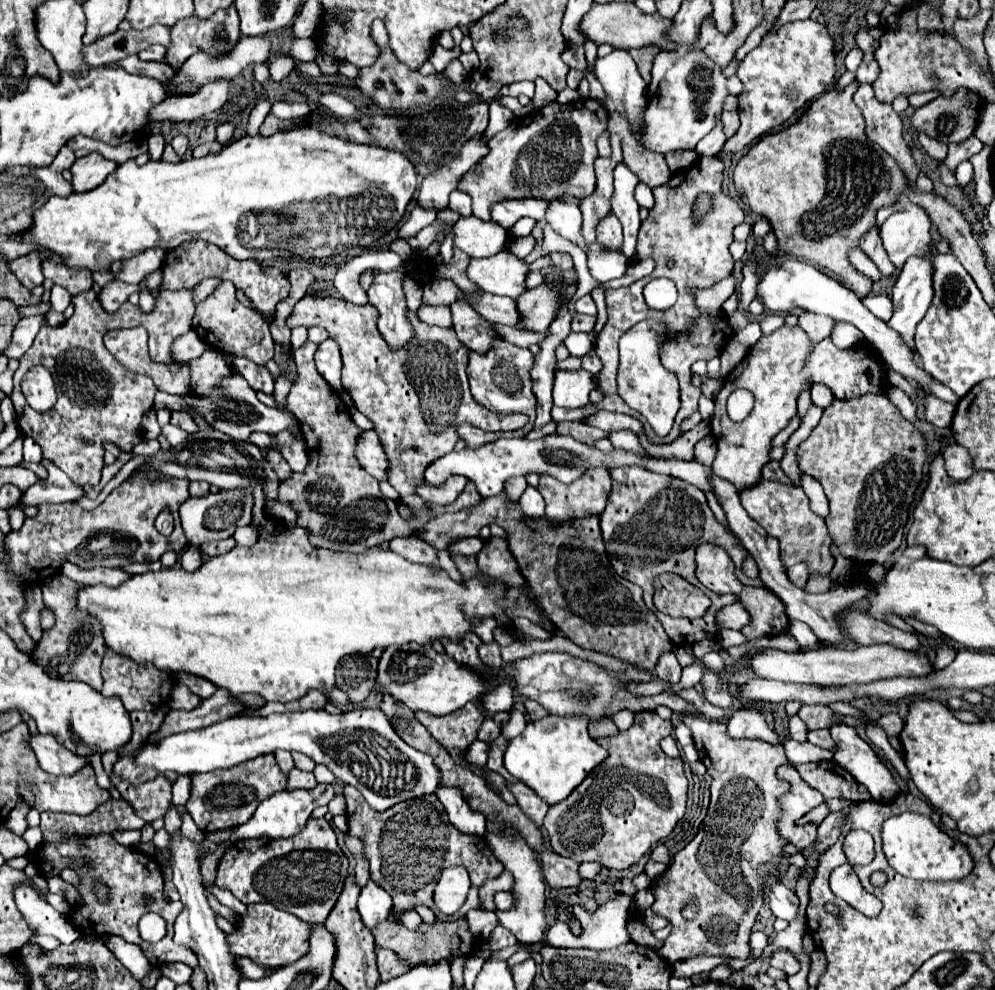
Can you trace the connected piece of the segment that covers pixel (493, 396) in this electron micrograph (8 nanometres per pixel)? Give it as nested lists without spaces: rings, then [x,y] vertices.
[[[496,338],[496,346],[488,350],[488,354],[468,354],[468,380],[470,380],[470,390],[474,400],[494,412],[502,412],[502,414],[524,412],[530,416],[524,430],[504,432],[502,436],[506,438],[522,438],[534,426],[536,402],[532,394],[532,376],[530,376],[532,366],[534,366],[534,354],[528,348],[514,346],[502,338]]]

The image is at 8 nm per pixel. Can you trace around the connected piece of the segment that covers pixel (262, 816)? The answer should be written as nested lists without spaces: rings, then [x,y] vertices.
[[[318,784],[312,790],[282,790],[274,794],[272,798],[260,802],[256,814],[250,818],[250,822],[237,827],[229,840],[238,841],[245,839],[262,838],[290,838],[296,836],[300,830],[304,830],[304,824],[308,822],[310,814],[318,806],[326,806],[334,798],[334,786],[332,784]]]

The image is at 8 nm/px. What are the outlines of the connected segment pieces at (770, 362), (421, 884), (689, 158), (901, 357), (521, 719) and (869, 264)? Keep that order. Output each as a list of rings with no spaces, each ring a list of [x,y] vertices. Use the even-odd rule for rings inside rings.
[[[780,326],[778,330],[774,330],[772,334],[762,334],[760,340],[748,350],[744,362],[740,362],[740,366],[736,366],[730,374],[730,378],[726,378],[720,394],[716,396],[716,412],[712,416],[712,432],[714,438],[718,440],[718,456],[714,460],[714,472],[722,478],[728,478],[738,490],[742,490],[744,486],[754,486],[760,480],[760,470],[762,466],[770,460],[768,452],[770,452],[770,440],[772,436],[776,436],[782,428],[788,426],[788,422],[794,418],[798,406],[798,396],[802,394],[802,390],[806,388],[806,384],[824,384],[832,390],[832,394],[840,400],[850,400],[856,396],[864,396],[864,394],[882,394],[888,396],[884,392],[884,388],[888,388],[890,384],[886,382],[886,364],[882,362],[880,354],[876,350],[872,350],[872,346],[864,344],[856,344],[852,348],[838,348],[832,338],[824,338],[820,342],[812,342],[810,336],[800,328],[800,326]],[[738,386],[750,390],[756,398],[754,410],[752,414],[744,420],[744,422],[732,422],[728,418],[726,412],[726,398],[730,396],[730,392],[734,392]]]
[[[344,786],[344,798],[346,798],[346,818],[348,818],[348,836],[356,836],[364,844],[364,858],[370,864],[372,880],[382,886],[394,900],[390,918],[396,918],[396,922],[402,922],[402,914],[408,910],[414,910],[416,904],[428,906],[432,912],[436,912],[436,918],[442,922],[448,922],[450,918],[438,912],[438,908],[432,902],[434,886],[440,880],[440,874],[450,864],[460,864],[468,870],[472,886],[466,902],[466,910],[480,908],[478,890],[480,886],[502,874],[500,862],[492,858],[492,852],[488,850],[488,842],[484,842],[482,836],[462,834],[458,832],[446,814],[444,804],[438,800],[436,794],[426,794],[424,798],[412,798],[412,802],[400,802],[384,812],[372,810],[364,796],[354,786]]]
[[[694,150],[668,152],[664,157],[672,173],[686,170],[698,161],[698,154]]]
[[[786,258],[782,264],[774,266],[772,270],[768,270],[760,284],[758,284],[758,290],[756,290],[756,296],[762,298],[766,310],[770,312],[794,312],[794,310],[812,310],[812,312],[818,312],[818,314],[826,314],[834,320],[842,320],[842,322],[852,322],[864,336],[870,344],[874,344],[878,348],[878,352],[882,354],[884,362],[898,374],[902,374],[904,378],[908,380],[914,380],[918,382],[918,386],[922,386],[926,392],[934,394],[936,398],[940,400],[946,400],[946,402],[952,402],[956,404],[960,398],[948,388],[944,386],[942,382],[934,380],[918,362],[918,356],[912,354],[912,350],[908,350],[908,346],[904,346],[904,338],[900,338],[900,334],[896,334],[896,330],[892,330],[886,322],[878,320],[864,304],[862,300],[848,288],[844,288],[838,280],[826,276],[824,272],[816,270],[812,264],[806,264],[798,258]]]
[[[513,711],[513,713],[511,713],[510,721],[507,726],[502,729],[501,733],[506,739],[512,739],[514,736],[518,736],[524,731],[526,724],[525,715],[519,713],[519,711]]]
[[[852,250],[850,252],[850,262],[852,262],[852,266],[856,266],[858,272],[868,276],[870,280],[878,280],[880,278],[880,270],[876,268],[876,264],[862,250]]]

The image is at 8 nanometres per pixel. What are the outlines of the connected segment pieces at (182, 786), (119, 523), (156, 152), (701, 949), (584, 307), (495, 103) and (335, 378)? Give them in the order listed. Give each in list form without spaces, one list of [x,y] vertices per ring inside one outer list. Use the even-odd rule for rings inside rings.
[[[189,774],[180,776],[172,787],[172,802],[175,806],[185,805],[190,797],[191,776]]]
[[[130,474],[118,488],[114,488],[102,504],[94,510],[82,510],[74,504],[44,504],[38,506],[34,518],[26,518],[18,532],[6,536],[6,548],[12,552],[10,566],[22,574],[24,580],[34,580],[34,570],[42,574],[54,574],[64,560],[70,560],[82,568],[110,566],[124,568],[128,564],[148,564],[158,560],[166,550],[180,552],[186,548],[184,530],[180,526],[178,508],[190,496],[188,480],[162,478],[160,482],[148,482],[140,474]],[[166,506],[174,512],[174,532],[170,536],[158,534],[154,520]]]
[[[152,134],[148,138],[148,156],[150,156],[150,160],[160,160],[162,152],[164,152],[164,138],[162,138],[162,134]]]
[[[688,715],[683,716],[683,723],[692,730],[700,758],[706,764],[708,774],[712,776],[712,786],[710,786],[712,800],[696,838],[674,856],[668,872],[656,882],[652,882],[652,892],[656,896],[652,910],[668,918],[672,924],[672,934],[666,938],[664,946],[656,948],[656,952],[660,954],[660,958],[664,958],[666,954],[668,962],[686,960],[694,954],[746,960],[750,956],[750,944],[748,944],[750,932],[756,914],[764,904],[764,882],[768,882],[768,878],[772,878],[772,870],[780,866],[784,858],[784,846],[788,844],[788,840],[778,830],[778,820],[782,818],[780,796],[788,794],[790,782],[778,778],[776,768],[780,768],[782,764],[790,764],[790,760],[786,758],[782,746],[772,746],[760,738],[750,738],[750,740],[728,738],[726,722],[704,720],[698,716]],[[694,898],[700,900],[698,916],[694,920],[686,920],[680,914],[680,910]]]
[[[586,294],[584,298],[580,298],[576,302],[576,312],[578,314],[596,314],[596,304],[594,304],[594,300],[592,300],[590,294]]]
[[[500,98],[492,100],[490,102],[490,124],[486,128],[486,140],[490,140],[496,132],[504,130],[512,122],[512,118],[514,118],[512,110],[508,110],[506,106],[502,106]]]
[[[332,338],[324,340],[318,346],[318,350],[316,350],[316,370],[334,390],[342,390],[342,384],[340,384],[340,370],[342,370],[340,346],[336,346],[336,342],[332,342]]]

